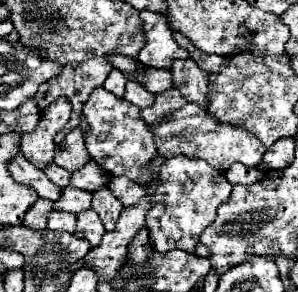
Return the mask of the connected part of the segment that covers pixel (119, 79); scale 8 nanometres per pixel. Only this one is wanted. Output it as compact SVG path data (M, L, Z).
M112 70L104 82L104 88L116 96L122 96L124 94L124 86L126 86L126 76L120 72L120 70Z

